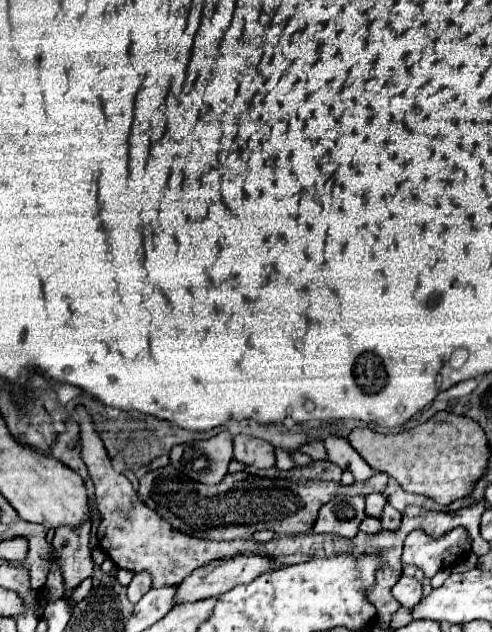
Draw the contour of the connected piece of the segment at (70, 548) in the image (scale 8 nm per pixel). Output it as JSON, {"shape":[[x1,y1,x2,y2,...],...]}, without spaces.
{"shape":[[89,522,83,524,77,530,71,530,67,526,61,526,55,530,53,538,53,550,59,558,59,566,63,570,65,580,65,598,69,602,73,590,85,580,93,576,93,560,89,550]]}

